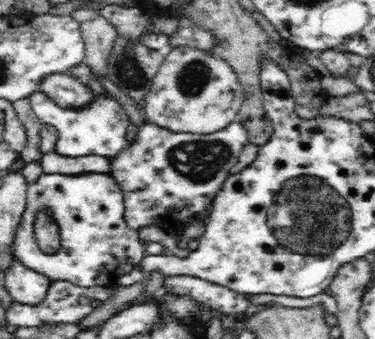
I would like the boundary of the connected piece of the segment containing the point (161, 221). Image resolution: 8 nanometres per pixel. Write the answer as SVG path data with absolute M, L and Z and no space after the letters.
M236 120L214 134L174 133L147 122L140 130L138 128L140 126L133 130L134 142L125 146L117 158L110 159L110 174L123 190L127 226L136 232L145 227L158 227L166 233L177 234L190 219L197 223L208 220L214 197L238 163L244 146L249 143L244 124Z

